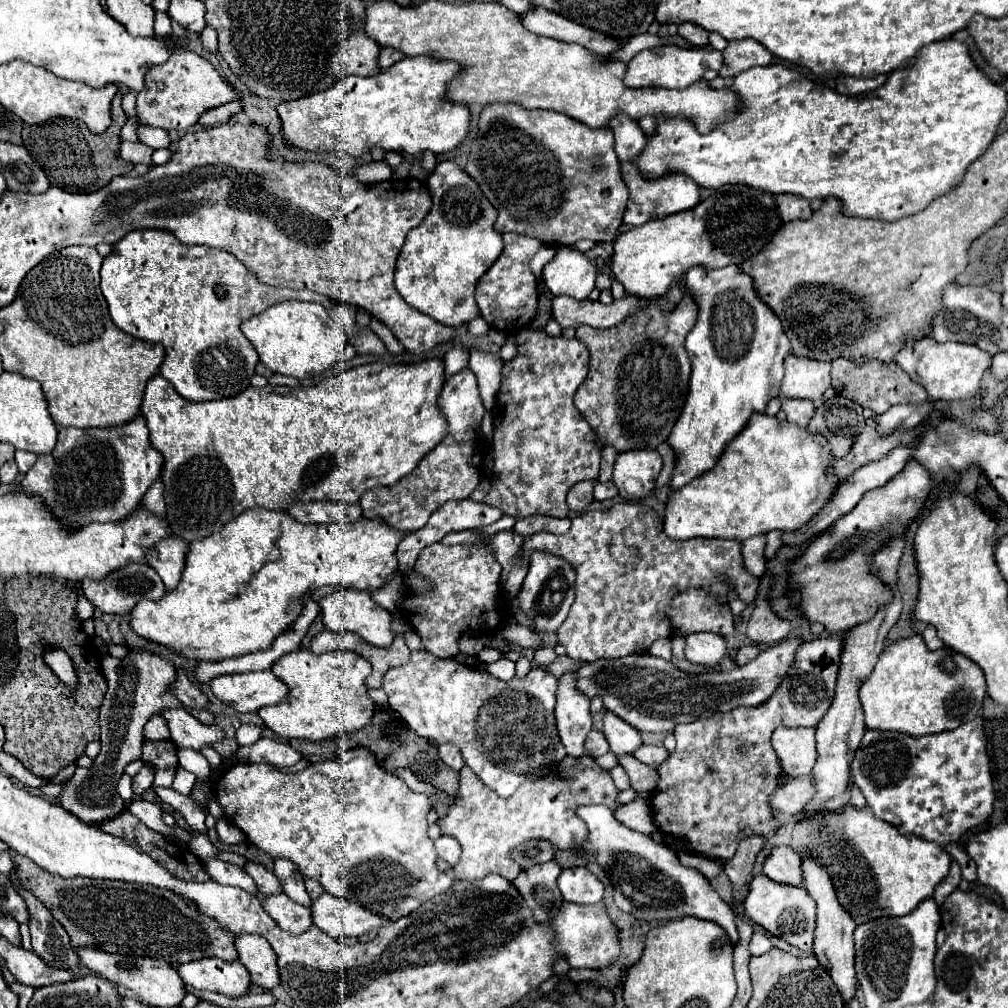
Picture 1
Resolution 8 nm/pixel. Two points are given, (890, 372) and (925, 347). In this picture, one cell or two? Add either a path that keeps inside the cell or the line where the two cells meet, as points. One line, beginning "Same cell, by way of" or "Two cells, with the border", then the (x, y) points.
Two cells, with the border (894, 361), (908, 374), (910, 380), (926, 389), (929, 401)

